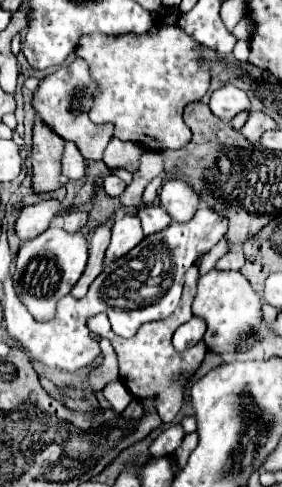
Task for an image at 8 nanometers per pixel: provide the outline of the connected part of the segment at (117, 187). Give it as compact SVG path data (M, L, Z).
M108 175L106 179L104 179L104 191L110 195L110 197L120 197L122 195L122 191L124 191L124 181L122 179L118 179L116 175Z

